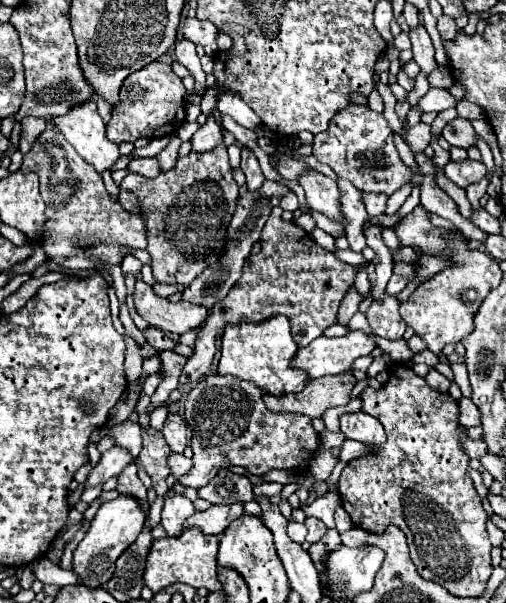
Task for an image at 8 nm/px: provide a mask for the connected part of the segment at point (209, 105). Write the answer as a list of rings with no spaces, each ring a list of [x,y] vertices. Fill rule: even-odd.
[[[207,89],[207,93],[203,95],[203,101],[201,101],[201,109],[203,109],[203,113],[205,113],[207,117],[211,117],[215,105],[217,105],[217,93],[215,93],[213,89]]]

